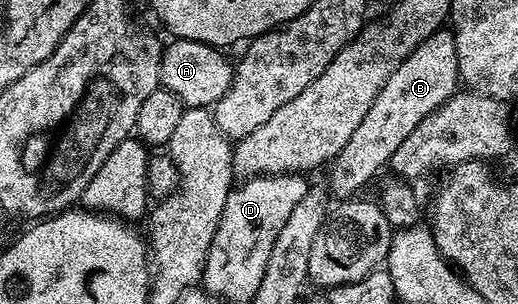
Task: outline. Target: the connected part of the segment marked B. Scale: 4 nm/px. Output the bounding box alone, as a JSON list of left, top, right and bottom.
[329,27,459,199]

